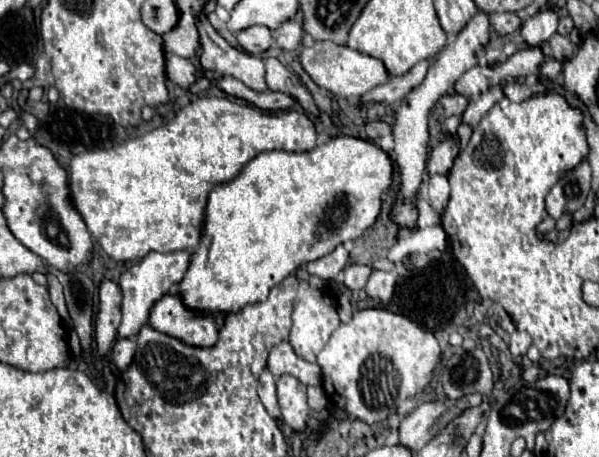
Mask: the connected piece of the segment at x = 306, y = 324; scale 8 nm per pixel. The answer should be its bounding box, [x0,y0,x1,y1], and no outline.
[289,282,341,362]

